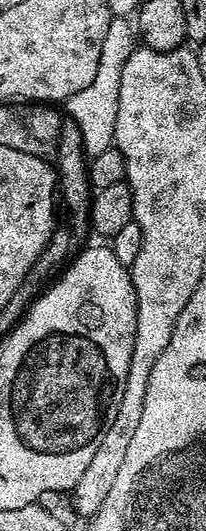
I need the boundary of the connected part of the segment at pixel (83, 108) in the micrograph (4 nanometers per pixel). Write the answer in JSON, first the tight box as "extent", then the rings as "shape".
{"extent":[66,17,138,157],"shape":[[[113,17],[102,41],[102,57],[98,57],[98,73],[94,73],[94,81],[66,100],[67,118],[73,119],[78,129],[82,129],[84,154],[89,157],[106,153],[106,149],[116,142],[114,125],[118,121],[118,85],[122,85],[122,65],[126,65],[130,53],[137,46],[138,35],[133,24],[127,18]]]}

